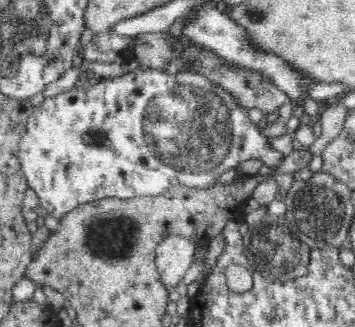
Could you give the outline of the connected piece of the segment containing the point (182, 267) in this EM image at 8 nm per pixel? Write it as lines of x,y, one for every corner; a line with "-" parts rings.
169,235
166,236
156,248
156,266
160,280
165,287
177,287
186,275
186,272
194,264
195,247
198,246
194,236

